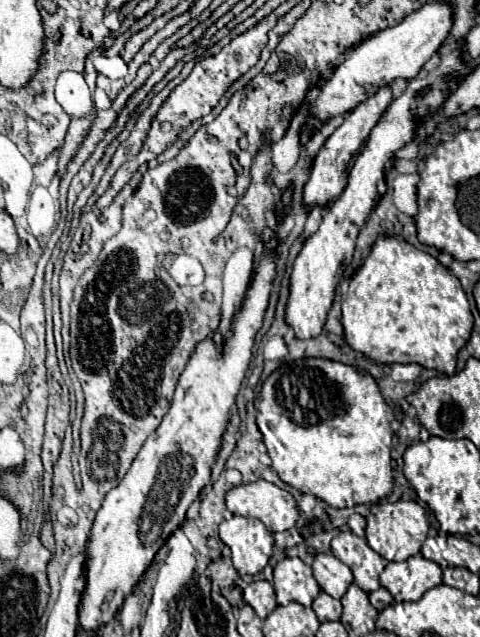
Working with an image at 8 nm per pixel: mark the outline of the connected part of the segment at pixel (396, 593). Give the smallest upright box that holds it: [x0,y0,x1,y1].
[381,554,441,602]

